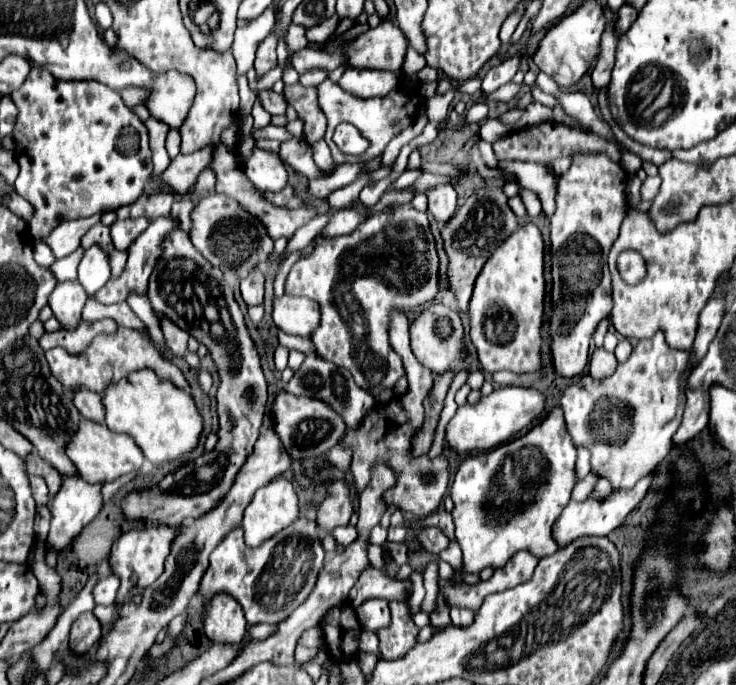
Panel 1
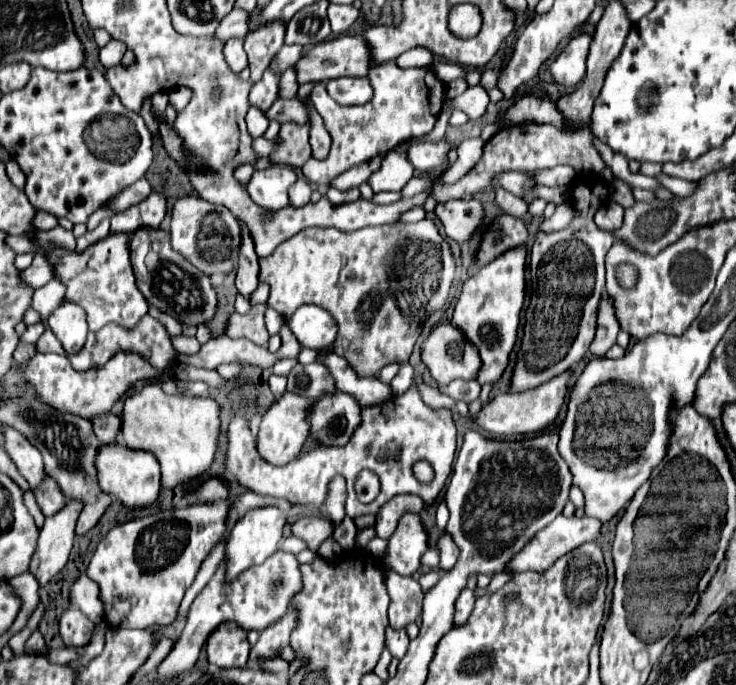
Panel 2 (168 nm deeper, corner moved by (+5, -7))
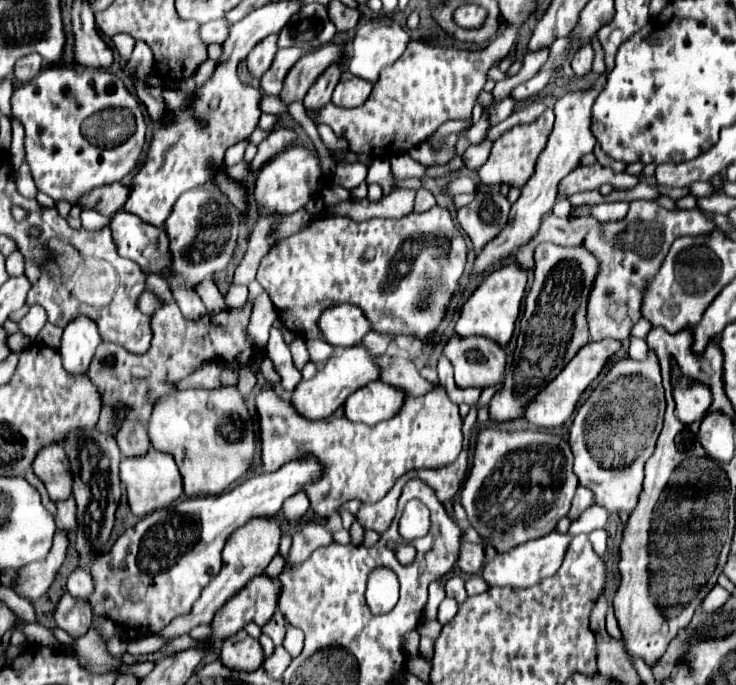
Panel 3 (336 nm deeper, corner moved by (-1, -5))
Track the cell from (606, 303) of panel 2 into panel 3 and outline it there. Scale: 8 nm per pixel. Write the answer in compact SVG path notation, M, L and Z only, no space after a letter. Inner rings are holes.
M631 201L629 213L615 223L599 223L593 217L581 219L559 219L555 215L547 215L535 241L523 245L517 251L517 263L525 269L533 267L533 251L535 245L551 241L557 245L583 245L587 247L599 261L601 271L595 279L595 287L589 295L587 305L587 321L591 331L591 341L603 339L617 339L627 341L631 327L641 319L641 291L645 281L655 275L667 255L671 243L683 235L707 235L713 231L713 219L709 219L701 209L687 209L687 211L667 211L659 207L655 201Z

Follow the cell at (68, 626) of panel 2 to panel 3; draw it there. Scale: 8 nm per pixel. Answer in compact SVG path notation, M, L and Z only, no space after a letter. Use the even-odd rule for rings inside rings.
M65 593L55 609L55 621L57 627L67 631L71 637L81 637L91 627L91 605L83 599L75 599L69 593Z

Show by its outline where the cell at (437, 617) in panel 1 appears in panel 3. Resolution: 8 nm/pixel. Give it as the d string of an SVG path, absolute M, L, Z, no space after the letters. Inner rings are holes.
M479 427L471 473L467 473L467 481L463 481L463 489L459 491L459 503L463 505L471 527L477 525L473 521L489 521L487 527L473 529L477 529L477 533L485 539L485 547L493 547L501 555L525 541L551 533L559 519L569 513L577 485L579 481L573 473L573 453L563 437L545 431L501 431L493 427Z

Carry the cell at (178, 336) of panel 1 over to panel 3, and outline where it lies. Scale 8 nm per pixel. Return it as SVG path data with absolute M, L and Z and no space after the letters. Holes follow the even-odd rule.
M147 291L147 293L141 295L141 311L143 311L143 313L153 315L153 313L155 313L157 309L161 309L161 307L163 307L163 299L159 299L155 293Z

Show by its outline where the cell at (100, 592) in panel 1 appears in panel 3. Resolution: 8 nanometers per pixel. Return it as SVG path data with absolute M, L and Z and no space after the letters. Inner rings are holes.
M75 569L69 575L67 591L73 597L83 597L87 601L87 597L91 597L91 589L95 589L95 581L93 581L93 577L91 577L91 573L87 569Z

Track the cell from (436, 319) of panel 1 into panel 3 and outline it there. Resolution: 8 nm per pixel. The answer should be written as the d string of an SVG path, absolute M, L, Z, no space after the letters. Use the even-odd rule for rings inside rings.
M451 335L443 347L443 355L451 361L459 387L497 385L505 369L505 351L481 335Z

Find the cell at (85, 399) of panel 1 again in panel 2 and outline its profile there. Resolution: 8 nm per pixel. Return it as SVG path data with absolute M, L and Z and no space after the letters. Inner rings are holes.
M111 413L93 417L93 427L95 427L95 435L101 439L103 445L117 443L117 439L121 435L121 419Z

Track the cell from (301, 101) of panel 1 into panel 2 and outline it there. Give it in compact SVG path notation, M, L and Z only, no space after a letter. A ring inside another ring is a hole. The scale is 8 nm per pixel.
M285 123L279 129L279 141L275 151L269 155L271 163L285 163L293 167L301 167L311 157L309 145L309 125L301 127L297 123Z

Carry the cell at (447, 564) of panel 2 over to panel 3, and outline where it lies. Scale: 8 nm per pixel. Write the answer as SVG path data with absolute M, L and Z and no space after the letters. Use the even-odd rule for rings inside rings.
M463 543L463 545L461 545L461 551L459 551L457 567L459 567L463 573L473 575L473 573L479 573L481 563L483 563L483 545Z

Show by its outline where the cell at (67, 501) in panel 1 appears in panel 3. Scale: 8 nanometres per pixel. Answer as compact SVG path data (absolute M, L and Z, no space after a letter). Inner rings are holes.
M57 531L53 537L53 547L51 547L49 555L45 557L45 561L31 563L31 565L25 565L23 569L19 569L19 579L17 579L15 591L29 601L37 601L39 597L43 597L47 593L47 589L51 587L51 583L55 581L59 567L65 561L67 547L69 547L67 533Z

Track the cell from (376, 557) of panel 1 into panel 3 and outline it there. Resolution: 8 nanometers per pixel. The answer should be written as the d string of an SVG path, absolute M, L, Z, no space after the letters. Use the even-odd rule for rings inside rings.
M391 541L388 545L391 549L395 550L396 557L401 564L407 565L413 562L416 550L411 544L407 542L397 543Z

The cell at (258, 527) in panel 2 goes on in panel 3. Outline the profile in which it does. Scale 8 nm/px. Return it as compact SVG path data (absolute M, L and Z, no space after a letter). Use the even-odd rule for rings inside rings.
M253 517L253 521L247 521L247 525L239 527L229 539L227 545L223 549L223 567L221 571L213 577L211 585L207 585L199 597L199 601L191 607L191 613L185 613L183 617L175 617L175 621L171 621L171 625L167 625L167 629L159 631L157 635L161 639L175 639L181 635L187 635L193 627L197 625L209 625L213 615L219 611L219 607L229 601L235 593L239 593L239 589L243 589L253 577L263 575L269 561L277 555L279 551L279 539L281 539L281 529L279 529L279 521L259 521L259 517Z

